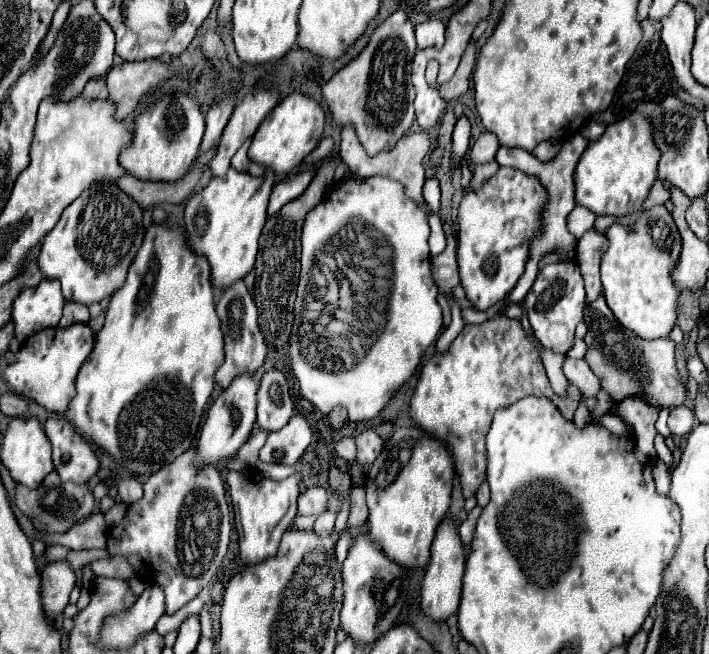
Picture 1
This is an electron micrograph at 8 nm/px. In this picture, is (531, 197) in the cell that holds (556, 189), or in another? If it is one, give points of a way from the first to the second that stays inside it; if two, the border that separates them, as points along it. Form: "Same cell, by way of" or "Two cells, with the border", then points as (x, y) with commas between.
Two cells, with the border (521, 172), (534, 176), (538, 179), (538, 183), (541, 183), (542, 187), (546, 190), (546, 202), (542, 205), (541, 213), (538, 215), (539, 224)

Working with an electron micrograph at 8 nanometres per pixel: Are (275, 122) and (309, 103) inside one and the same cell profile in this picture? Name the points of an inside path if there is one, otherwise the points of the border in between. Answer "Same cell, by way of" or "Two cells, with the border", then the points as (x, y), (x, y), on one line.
Same cell, by way of (280, 116), (290, 116)

